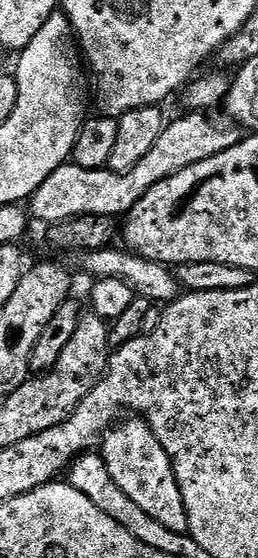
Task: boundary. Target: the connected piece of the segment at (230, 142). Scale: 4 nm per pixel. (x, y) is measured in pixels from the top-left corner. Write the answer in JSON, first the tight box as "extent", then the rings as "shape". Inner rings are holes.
{"extent":[30,111,242,226],"shape":[[[185,111],[176,121],[165,123],[162,138],[150,146],[146,158],[125,172],[110,172],[107,168],[86,170],[71,162],[62,165],[36,193],[30,197],[30,212],[33,217],[45,220],[51,226],[59,220],[69,220],[82,214],[106,214],[117,218],[123,217],[150,190],[162,182],[162,178],[170,178],[170,174],[178,174],[178,170],[186,170],[186,166],[194,166],[194,162],[206,162],[206,158],[214,158],[214,154],[222,154],[222,150],[230,150],[238,146],[242,138],[242,129],[231,116],[223,111],[208,112]]]}

